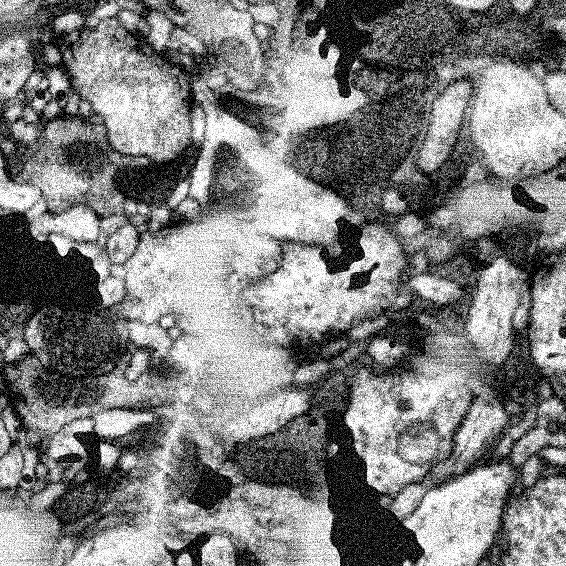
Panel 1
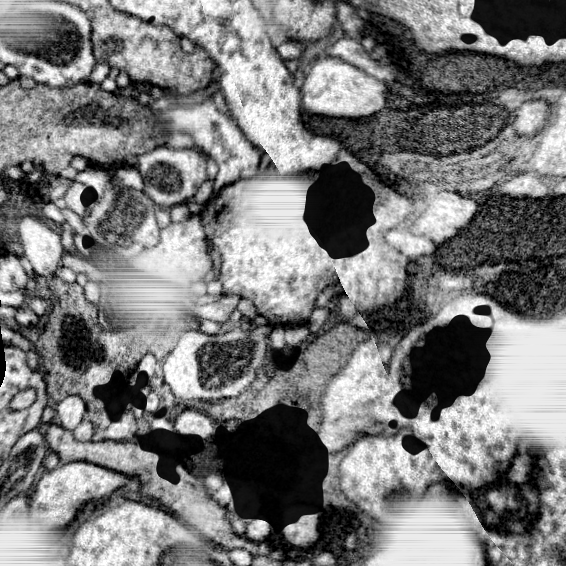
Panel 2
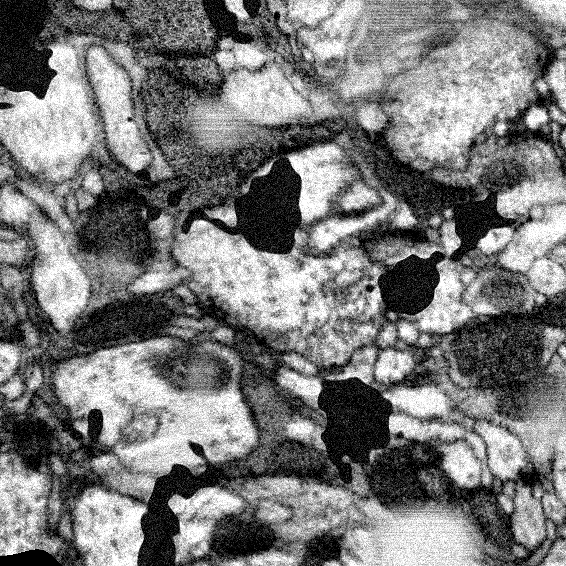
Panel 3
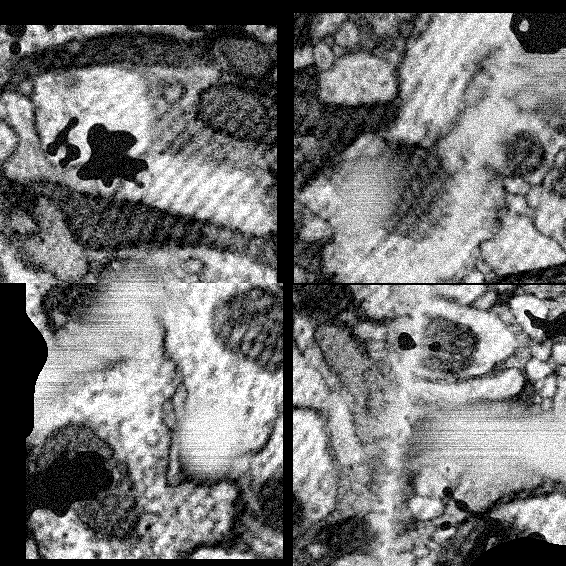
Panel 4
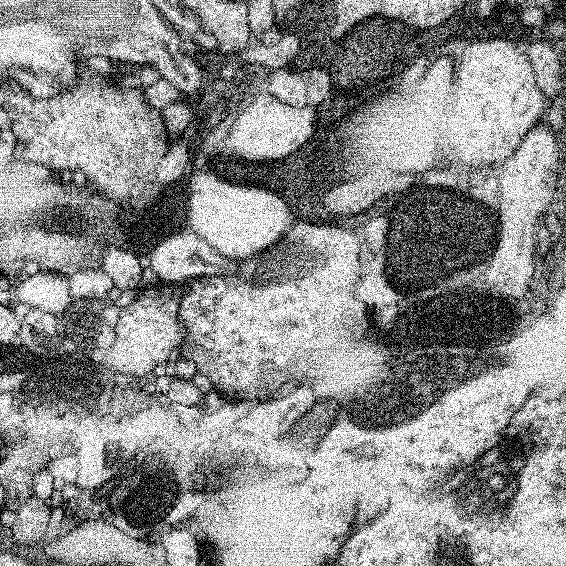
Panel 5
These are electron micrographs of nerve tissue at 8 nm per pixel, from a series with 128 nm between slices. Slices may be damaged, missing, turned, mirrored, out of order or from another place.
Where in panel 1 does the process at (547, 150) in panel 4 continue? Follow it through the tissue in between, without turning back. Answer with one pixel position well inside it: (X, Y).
(120, 247)

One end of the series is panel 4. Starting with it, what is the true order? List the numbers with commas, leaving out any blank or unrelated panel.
4, 2, 5, 3, 1

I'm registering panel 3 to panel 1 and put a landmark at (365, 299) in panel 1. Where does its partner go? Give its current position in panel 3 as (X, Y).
(206, 294)

